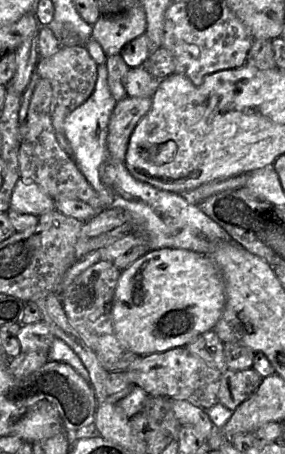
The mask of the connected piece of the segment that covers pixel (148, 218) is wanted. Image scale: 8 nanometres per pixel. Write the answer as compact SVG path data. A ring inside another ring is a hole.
M106 63L100 64L92 95L65 120L65 133L73 150L73 159L99 194L106 209L124 210L137 226L137 232L145 239L149 251L183 248L209 255L218 245L232 242L230 235L221 226L184 195L140 182L129 173L123 162L112 159L107 148L107 137L110 116L116 104L108 86Z

